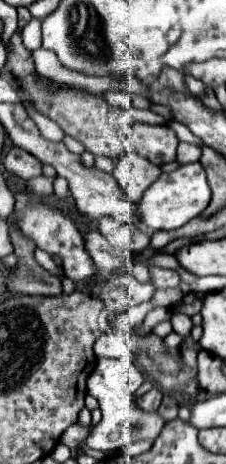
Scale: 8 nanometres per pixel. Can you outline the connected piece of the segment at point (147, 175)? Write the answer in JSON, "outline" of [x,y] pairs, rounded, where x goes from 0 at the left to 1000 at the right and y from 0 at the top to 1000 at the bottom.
{"outline":[[[540,330],[496,377],[513,381],[566,429],[602,438],[628,416],[699,386],[708,360],[673,356],[673,347],[646,347],[646,338],[619,338],[611,330]]]}

